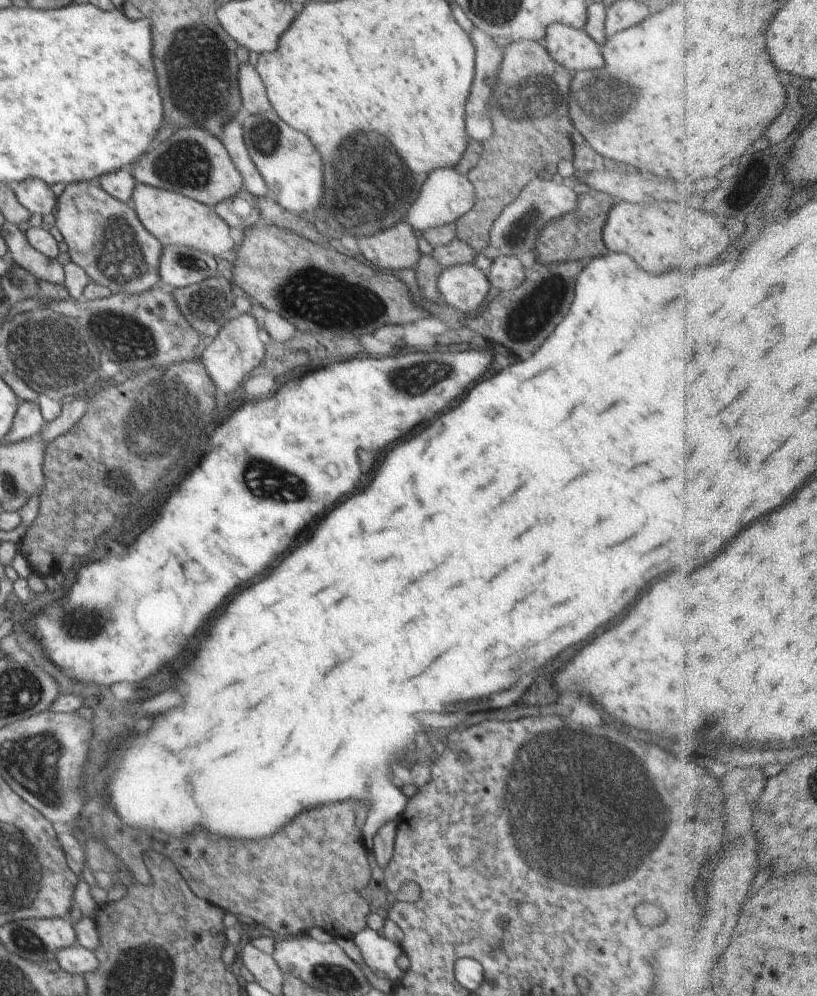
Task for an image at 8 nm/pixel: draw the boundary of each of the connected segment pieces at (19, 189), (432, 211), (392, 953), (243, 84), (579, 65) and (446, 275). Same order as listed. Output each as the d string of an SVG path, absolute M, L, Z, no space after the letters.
M30 177L12 185L18 202L22 203L31 214L50 214L58 202L50 186L42 180Z
M452 167L440 170L431 170L423 183L419 197L415 199L414 206L410 206L406 215L406 222L413 229L425 231L427 228L439 227L455 222L465 215L474 206L474 186L462 173Z
M370 928L357 932L353 941L372 972L388 972L392 974L392 980L402 978L402 970L396 965L396 958L403 951L399 943L392 942Z
M248 61L239 63L238 82L241 102L251 116L273 109L258 71Z
M553 23L546 29L544 46L558 64L578 72L592 72L605 65L600 45L582 28Z
M475 262L446 267L437 281L442 301L466 314L482 304L491 286L486 273Z

